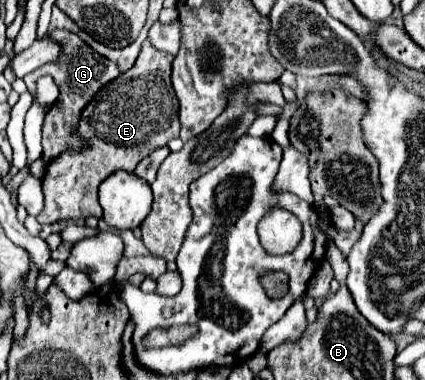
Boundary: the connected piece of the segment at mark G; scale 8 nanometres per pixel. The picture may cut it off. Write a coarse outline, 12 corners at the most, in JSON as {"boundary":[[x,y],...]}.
{"boundary":[[50,32],[60,44],[50,74],[60,98],[42,126],[42,160],[90,148],[76,134],[82,110],[118,76],[118,66],[78,34]]}

